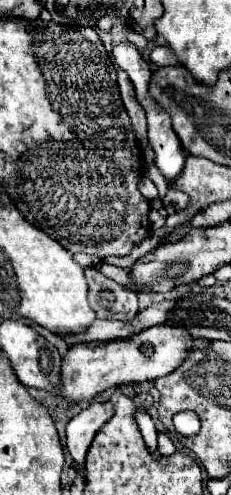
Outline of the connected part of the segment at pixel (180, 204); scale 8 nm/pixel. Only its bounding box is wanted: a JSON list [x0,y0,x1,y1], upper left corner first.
[163,188,191,210]

